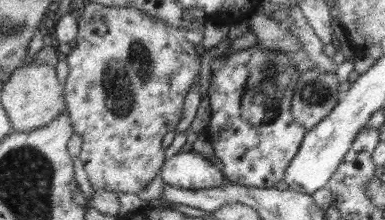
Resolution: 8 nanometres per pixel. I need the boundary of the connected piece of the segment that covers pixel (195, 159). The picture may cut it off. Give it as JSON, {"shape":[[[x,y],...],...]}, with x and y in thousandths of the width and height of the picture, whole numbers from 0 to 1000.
{"shape":[[[506,691],[449,705],[418,764],[426,832],[475,859],[566,855],[595,836],[571,764]]]}

